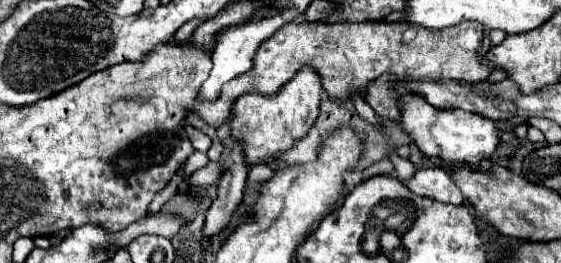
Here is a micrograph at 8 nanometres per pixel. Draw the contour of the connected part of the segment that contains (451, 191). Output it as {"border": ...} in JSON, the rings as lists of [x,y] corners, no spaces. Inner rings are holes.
{"border":[[[430,168],[430,170],[418,170],[414,174],[414,178],[398,178],[402,180],[402,184],[418,194],[418,196],[426,196],[438,202],[450,202],[450,204],[464,204],[462,192],[456,188],[456,184],[452,182],[450,174],[446,174],[444,168]]]}

